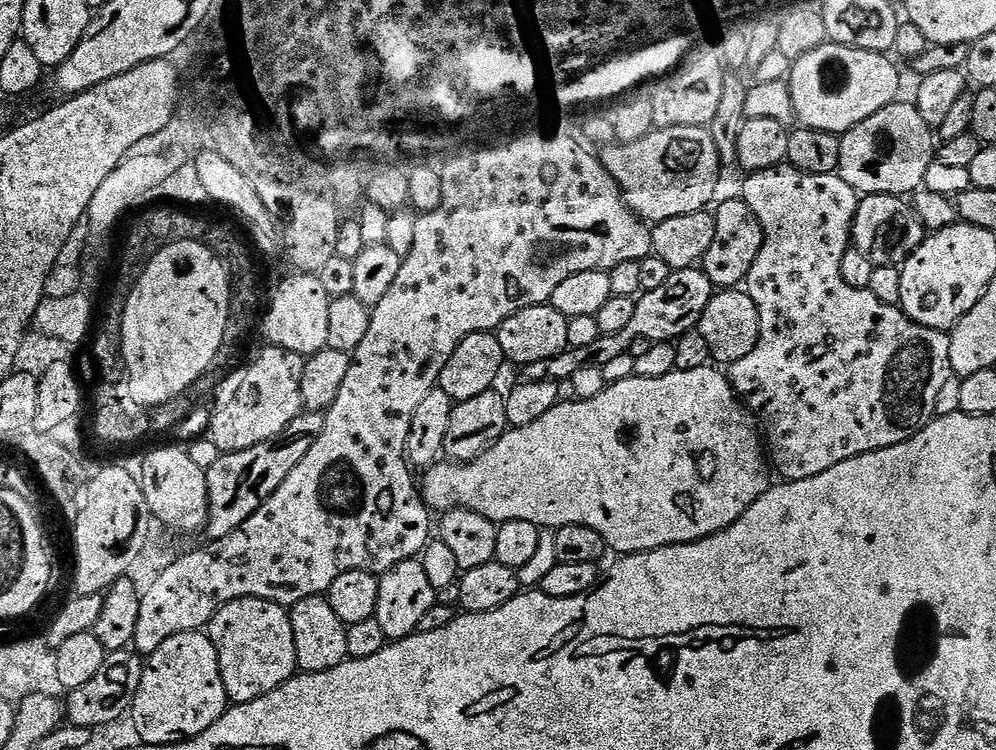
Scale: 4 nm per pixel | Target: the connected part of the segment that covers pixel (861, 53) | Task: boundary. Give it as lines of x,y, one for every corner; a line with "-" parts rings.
820,42
817,46
809,47
807,52
799,53
792,61
792,71
788,73
786,77
786,83
790,90
790,98
794,102
794,108
796,110
796,120
805,128
813,128
814,130
822,130
823,132
834,132
837,134
845,134
852,131
854,126
858,126
866,118
870,118
874,114
878,114
878,110
882,110
888,104
893,103
897,99
896,96
900,92
900,72
894,65
888,61
889,57
882,52
867,52
861,48
855,48
854,46
846,46
845,44
834,44
831,42

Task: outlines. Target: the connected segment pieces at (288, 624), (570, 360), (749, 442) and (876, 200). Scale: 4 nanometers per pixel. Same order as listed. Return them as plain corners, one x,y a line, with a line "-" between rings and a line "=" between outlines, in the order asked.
255,598
235,600
218,609
206,634
218,650
222,682
233,705
254,702
297,675
294,626
283,604
=
699,267
677,268
672,270
666,282
658,289
645,291
642,298
636,300
634,318
630,318
630,326
624,327
609,336
600,335
594,346
585,348
568,348
562,354
558,354
553,360
543,360
527,365
526,374
529,381
533,380
570,380
578,370
582,370
588,364
603,366
618,354
629,351
635,340
644,339
645,342
677,341
682,334
693,331
699,325
706,306
712,301
714,285
710,278
=
709,366
685,372
675,370
665,377
634,375
617,384
608,384
602,390
602,394
594,398
558,403
530,425
509,427
504,436
498,438
498,442
494,442
490,451
482,454
477,460
441,462
427,469
423,473
424,480
422,476
424,502
429,509
440,514
447,512
449,508
472,509
490,518
498,526
511,520
534,522
542,530
559,530
566,526
581,524
598,530
598,534
602,534
602,538
608,543
609,549
613,553
616,551
616,554
649,552
675,544
693,544
695,540
718,534
734,522
738,522
738,518
742,518
742,514
746,514
746,510
750,510
750,506
754,506
754,502
758,502
758,498
762,498
762,494
766,494
774,483
774,472
770,467
770,456
766,451
766,440
762,435
761,425
757,417
748,411
744,401
737,397
731,379
725,373
723,376
719,370
721,371
719,367
=
868,194
861,199
860,205
856,208
856,217
852,223
854,246
862,250
862,254
869,256
878,268
891,264
897,266
905,264
910,254
918,250
925,235
925,226
916,213
915,207
903,196

